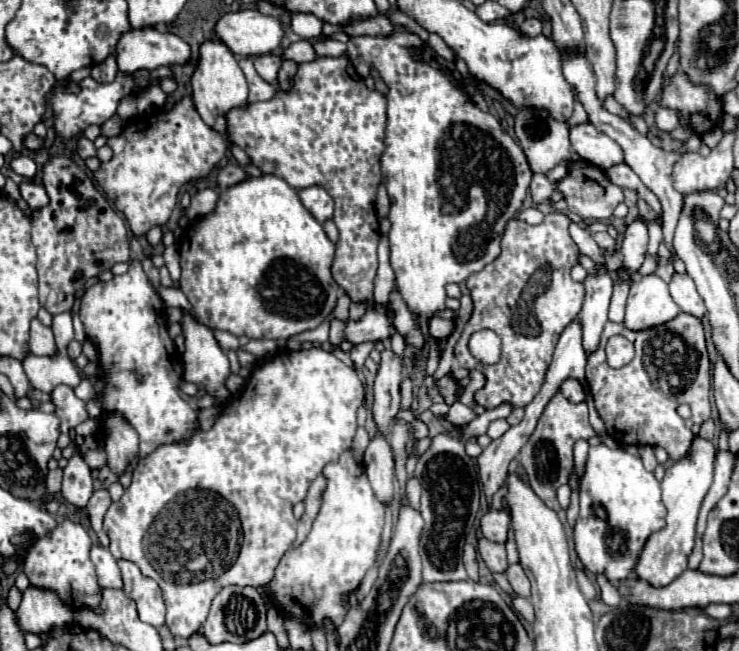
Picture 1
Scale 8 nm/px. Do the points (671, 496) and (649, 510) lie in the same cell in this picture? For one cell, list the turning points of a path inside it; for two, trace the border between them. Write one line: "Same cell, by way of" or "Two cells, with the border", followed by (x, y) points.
Two cells, with the border (649, 538), (654, 532), (662, 530), (666, 525), (665, 517), (667, 510), (661, 499), (661, 482)

